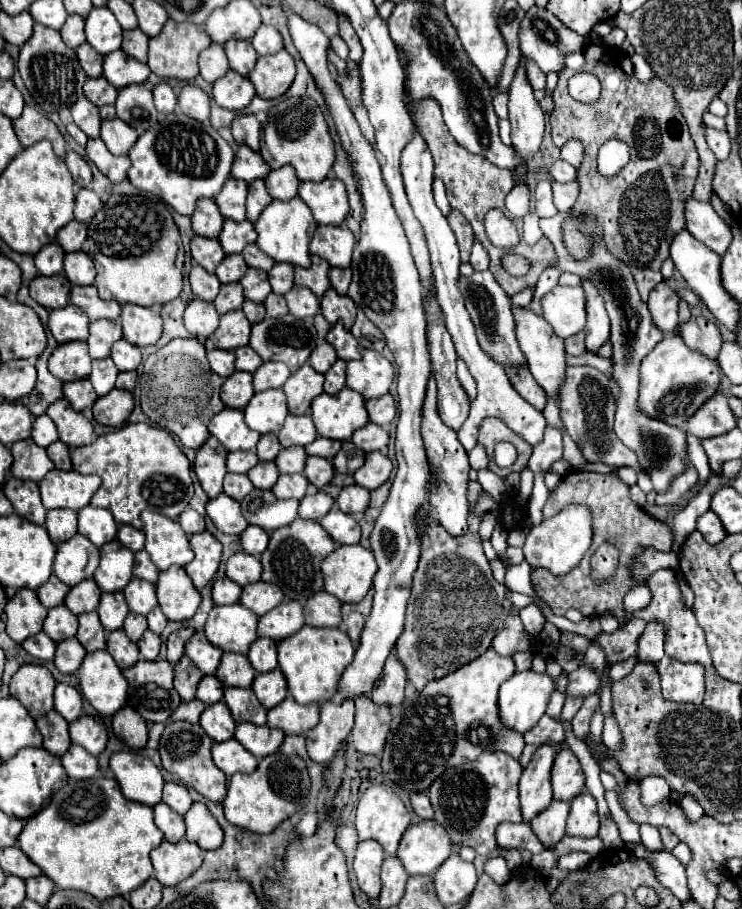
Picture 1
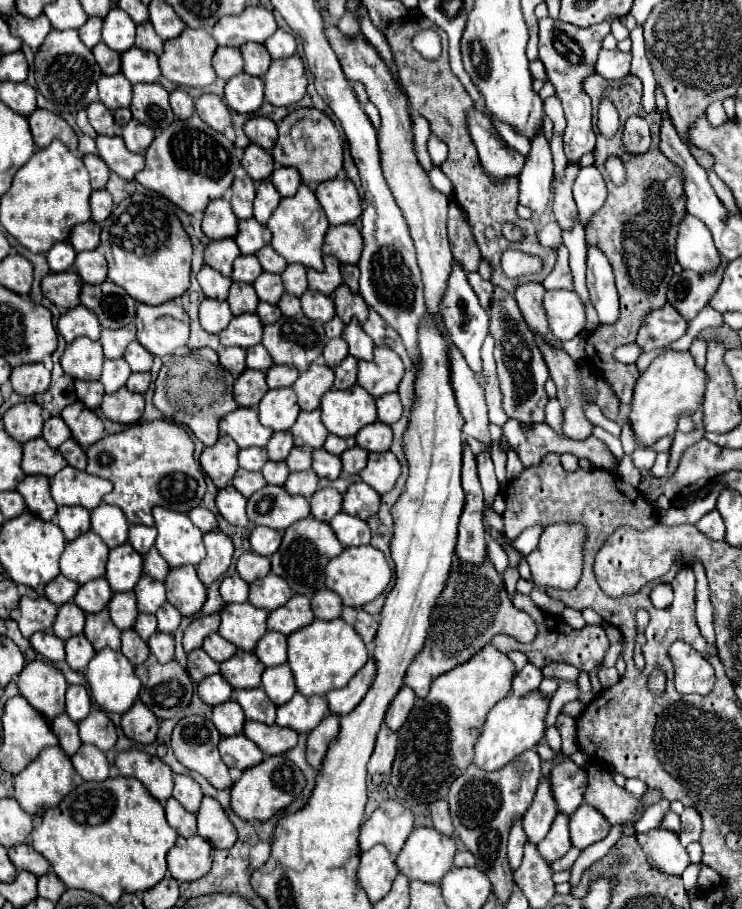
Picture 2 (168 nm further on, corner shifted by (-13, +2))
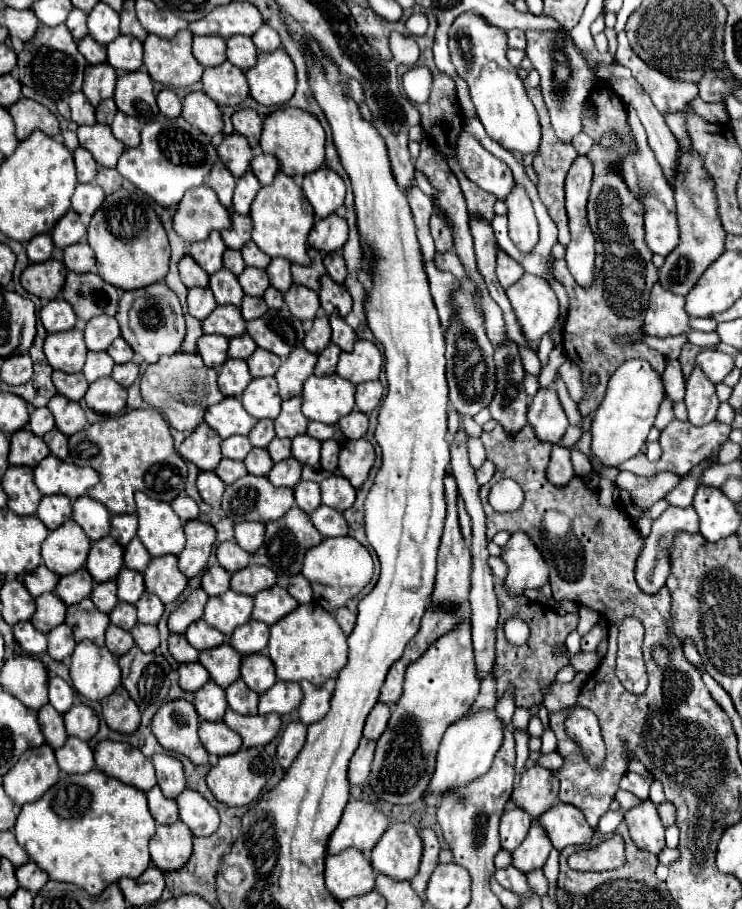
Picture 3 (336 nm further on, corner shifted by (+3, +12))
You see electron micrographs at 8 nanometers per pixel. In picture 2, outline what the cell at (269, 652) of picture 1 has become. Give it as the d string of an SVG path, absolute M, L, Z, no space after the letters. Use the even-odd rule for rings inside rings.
M268 631L256 645L254 653L266 667L284 665L288 661L286 657L286 635L280 635L276 631Z

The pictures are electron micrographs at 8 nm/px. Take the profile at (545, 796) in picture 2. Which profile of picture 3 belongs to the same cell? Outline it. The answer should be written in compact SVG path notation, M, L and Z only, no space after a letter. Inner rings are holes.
M518 807L512 811L504 811L502 821L500 821L500 845L502 845L502 849L512 853L516 847L520 847L520 843L528 835L530 823L532 823L532 819L528 819L528 815L524 811L520 811Z

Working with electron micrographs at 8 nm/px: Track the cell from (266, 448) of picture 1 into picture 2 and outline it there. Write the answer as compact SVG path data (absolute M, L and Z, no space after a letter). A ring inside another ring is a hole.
M278 431L270 437L266 451L268 451L268 457L272 461L284 461L288 457L288 453L292 451L292 447L294 447L292 433L290 431Z

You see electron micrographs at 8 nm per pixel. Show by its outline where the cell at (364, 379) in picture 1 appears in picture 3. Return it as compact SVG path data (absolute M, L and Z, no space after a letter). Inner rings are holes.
M356 341L352 353L342 353L336 373L354 385L364 381L376 381L382 371L382 353L372 341Z

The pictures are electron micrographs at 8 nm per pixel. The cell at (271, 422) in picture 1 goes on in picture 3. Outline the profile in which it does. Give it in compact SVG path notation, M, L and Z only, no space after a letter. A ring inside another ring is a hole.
M274 377L252 379L242 393L244 409L256 419L276 419L280 413L280 395Z

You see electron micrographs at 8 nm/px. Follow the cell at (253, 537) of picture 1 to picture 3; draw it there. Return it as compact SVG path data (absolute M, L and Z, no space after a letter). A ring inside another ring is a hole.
M242 521L234 527L234 537L236 537L236 543L248 551L248 553L254 553L262 541L264 541L264 523L248 523L248 521Z

